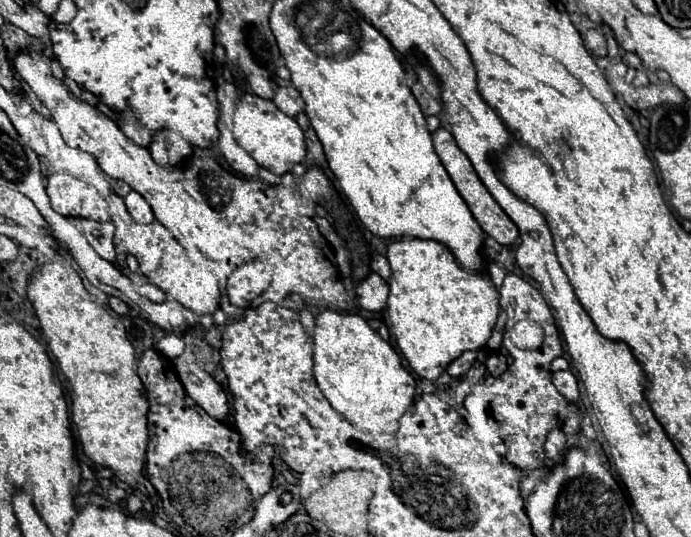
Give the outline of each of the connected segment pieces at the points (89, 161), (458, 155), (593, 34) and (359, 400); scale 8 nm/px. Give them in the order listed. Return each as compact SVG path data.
M52 120L46 122L46 126L44 126L44 140L48 144L46 166L50 172L68 172L68 174L78 176L80 180L88 182L90 186L94 186L98 192L102 192L106 196L110 214L114 218L128 218L128 212L124 208L122 198L118 198L112 192L110 178L98 168L96 160L90 154L66 146L64 140L60 138L58 126Z
M438 128L432 132L432 142L434 142L434 150L442 162L442 166L446 168L448 176L454 180L454 186L458 190L458 194L462 196L462 200L466 202L466 206L470 208L472 216L476 218L476 222L480 224L480 228L484 230L484 234L492 236L498 244L510 244L512 240L518 238L518 228L514 226L514 222L500 210L500 206L494 202L494 198L488 194L488 190L484 188L484 184L478 180L478 176L472 170L472 162L468 160L468 156L458 148L454 136L446 130L446 128Z
M588 30L584 34L586 46L596 54L596 56L606 56L606 38L598 30Z
M330 308L320 312L312 340L314 378L332 408L364 432L394 434L414 392L414 378L404 370L396 350L382 340L362 316L342 314Z

